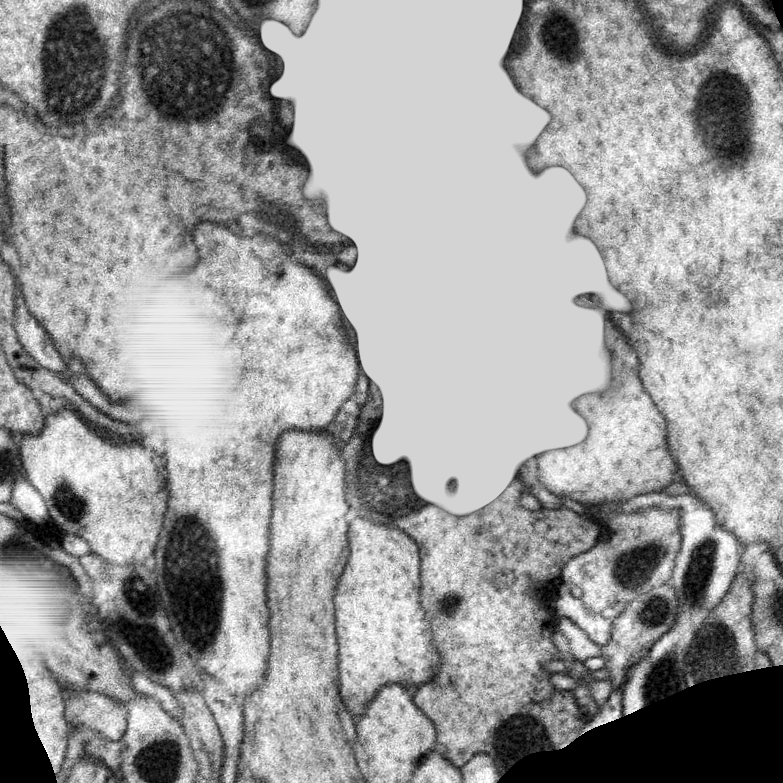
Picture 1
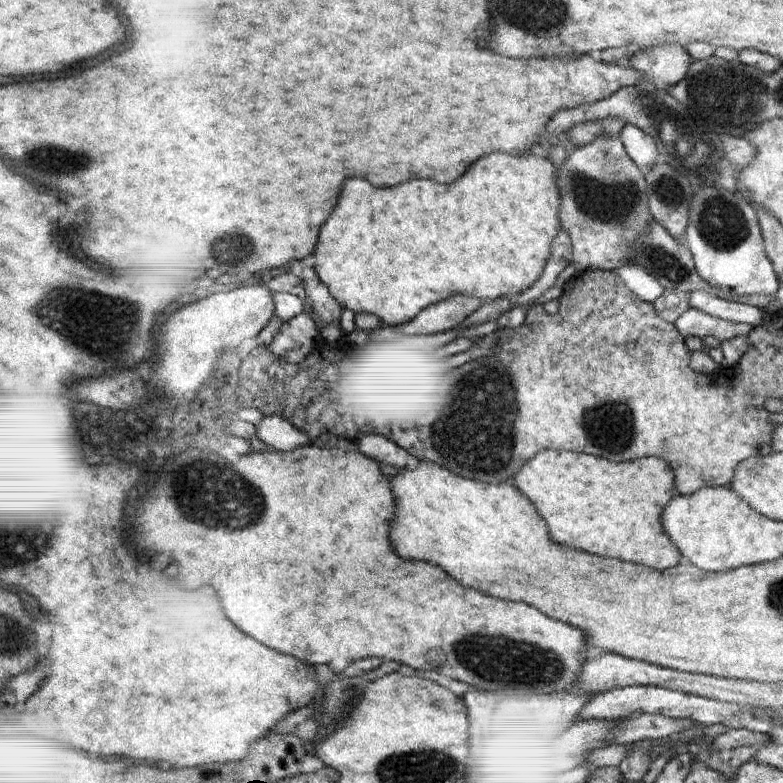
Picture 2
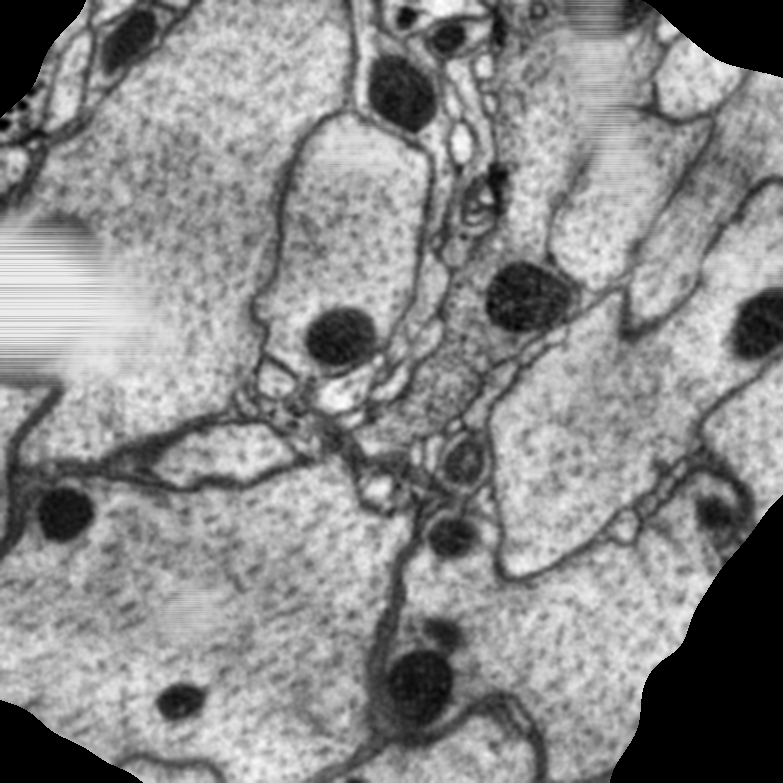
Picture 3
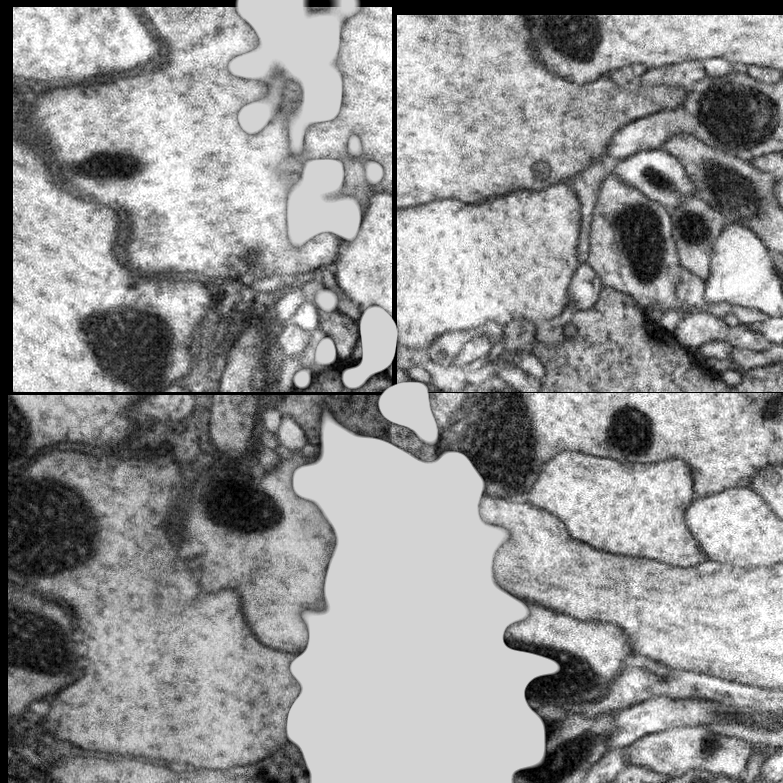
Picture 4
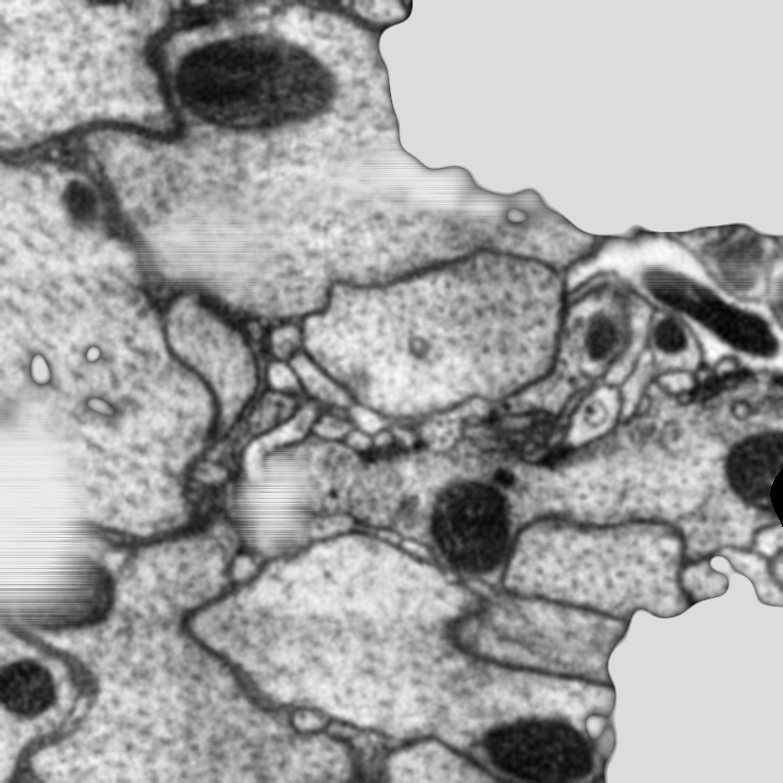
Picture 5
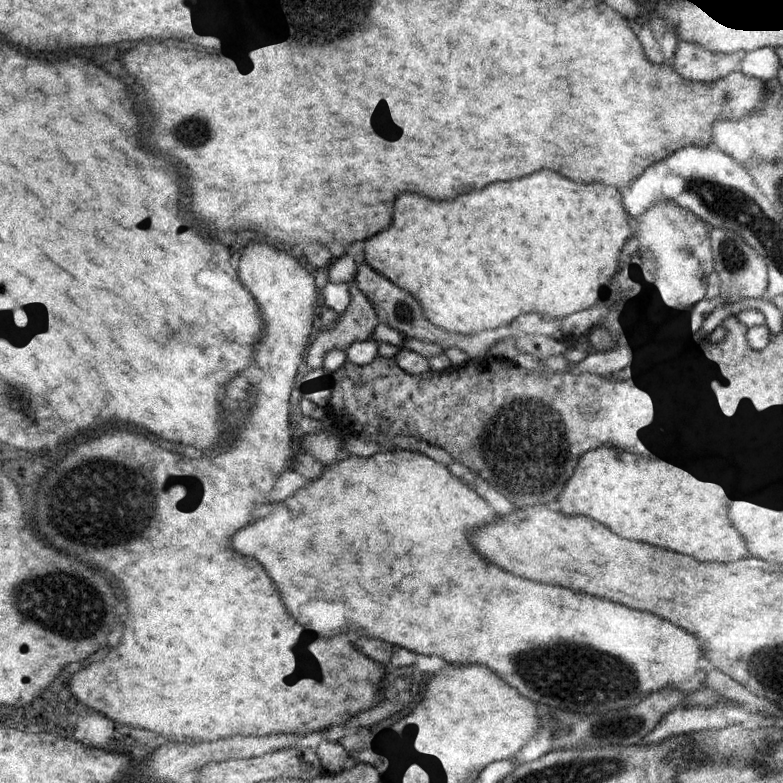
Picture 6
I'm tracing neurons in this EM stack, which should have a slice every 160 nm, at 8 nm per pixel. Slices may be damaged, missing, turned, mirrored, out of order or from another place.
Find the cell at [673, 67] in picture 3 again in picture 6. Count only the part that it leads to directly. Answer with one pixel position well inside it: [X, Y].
[782, 524]

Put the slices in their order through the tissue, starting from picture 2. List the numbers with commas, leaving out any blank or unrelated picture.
2, 4, 1, 6, 5, 3

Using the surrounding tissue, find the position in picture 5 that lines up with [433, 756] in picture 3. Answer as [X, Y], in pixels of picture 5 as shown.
[25, 641]

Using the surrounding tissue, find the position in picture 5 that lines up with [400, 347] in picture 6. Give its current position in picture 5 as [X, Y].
[329, 421]

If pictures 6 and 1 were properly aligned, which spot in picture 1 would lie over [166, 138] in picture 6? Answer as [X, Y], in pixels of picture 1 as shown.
[555, 42]

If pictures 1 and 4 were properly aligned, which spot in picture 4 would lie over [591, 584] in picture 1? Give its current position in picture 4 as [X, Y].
[665, 306]

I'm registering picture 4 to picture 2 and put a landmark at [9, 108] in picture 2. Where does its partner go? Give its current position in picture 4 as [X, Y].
[22, 115]

